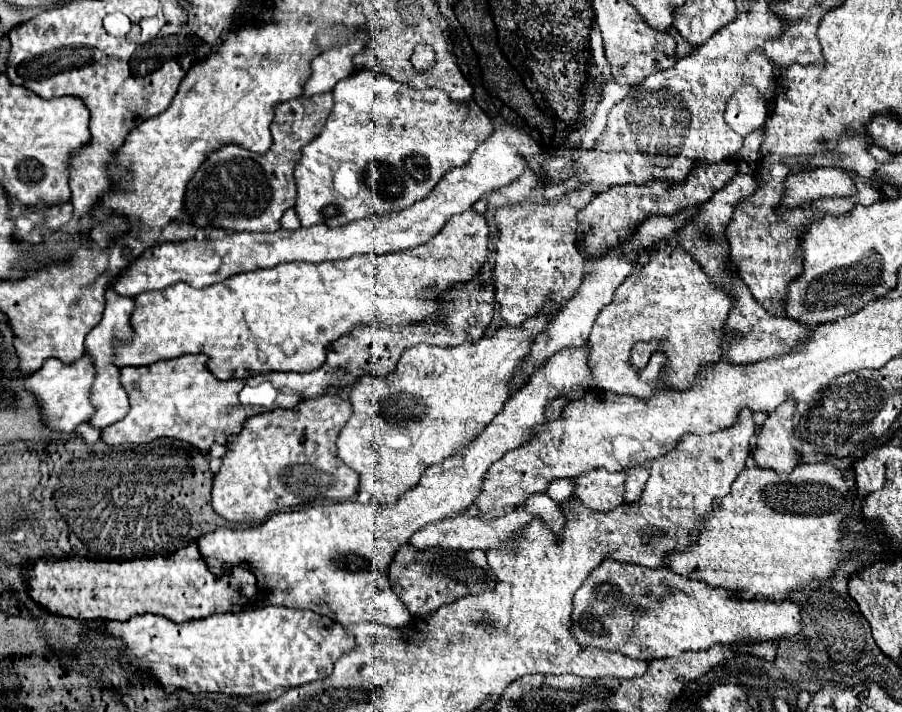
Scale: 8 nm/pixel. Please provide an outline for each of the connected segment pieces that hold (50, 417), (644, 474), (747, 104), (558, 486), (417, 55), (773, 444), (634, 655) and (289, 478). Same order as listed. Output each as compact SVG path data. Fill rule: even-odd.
M85 353L83 357L79 357L73 363L63 363L61 359L55 359L55 357L47 359L43 363L43 367L25 381L25 389L35 393L35 397L39 399L45 421L51 429L73 431L81 423L85 423L87 419L91 419L95 415L95 407L91 403L93 381L95 381L95 363Z
M633 465L623 469L627 479L625 479L625 493L623 493L623 503L635 503L639 501L639 495L645 487L645 481L649 479L649 469L645 465Z
M753 85L741 87L727 103L725 121L739 135L747 137L749 133L763 127L767 119L767 109L761 99L761 93Z
M561 478L553 481L546 493L555 502L561 503L572 495L575 489L575 478Z
M417 45L413 55L411 55L411 63L417 71L427 71L435 65L435 53L429 45Z
M783 403L779 411L767 415L759 437L753 441L755 449L751 453L759 467L787 473L799 463L801 441L795 439L793 413L795 403Z
M605 559L595 571L591 571L591 575L577 589L575 601L579 601L579 607L575 607L571 615L571 635L581 647L621 651L631 659L643 661L663 659L685 651L705 651L713 645L725 645L749 637L759 641L781 639L801 631L799 607L791 601L743 601L735 599L731 591L723 591L719 587L713 589L703 581L691 581L665 569L617 563L613 559Z
M325 395L323 399L309 399L295 407L295 411L275 409L269 413L255 415L247 419L243 431L227 443L229 451L223 457L221 469L215 473L213 481L213 509L231 523L263 523L273 511L291 509L295 505L313 503L317 499L347 501L359 491L359 475L339 459L335 441L345 427L347 419L353 415L353 407L339 395Z

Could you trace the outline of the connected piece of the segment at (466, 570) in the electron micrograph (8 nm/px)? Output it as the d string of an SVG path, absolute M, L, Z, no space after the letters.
M401 545L389 565L391 589L405 603L413 619L423 619L443 605L449 605L467 595L479 595L493 591L489 563L483 551L443 551L437 549L417 549L413 545Z

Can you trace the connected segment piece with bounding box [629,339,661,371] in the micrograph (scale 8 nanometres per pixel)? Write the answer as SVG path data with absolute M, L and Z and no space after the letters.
M653 339L653 341L641 341L641 343L637 343L635 347L633 347L633 351L631 351L631 359L629 359L629 363L631 363L631 367L635 367L635 369L643 369L645 365L647 365L647 361L649 361L649 357L659 349L659 345L661 345L661 341L659 339Z

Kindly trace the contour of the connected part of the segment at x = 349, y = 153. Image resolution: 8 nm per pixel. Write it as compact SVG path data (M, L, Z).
M369 69L339 81L333 89L333 97L335 107L325 129L303 149L295 167L295 211L303 227L317 223L337 227L363 219L365 215L403 211L423 199L449 169L463 167L471 153L493 133L491 119L473 99L451 101L445 91L433 87L415 89Z

